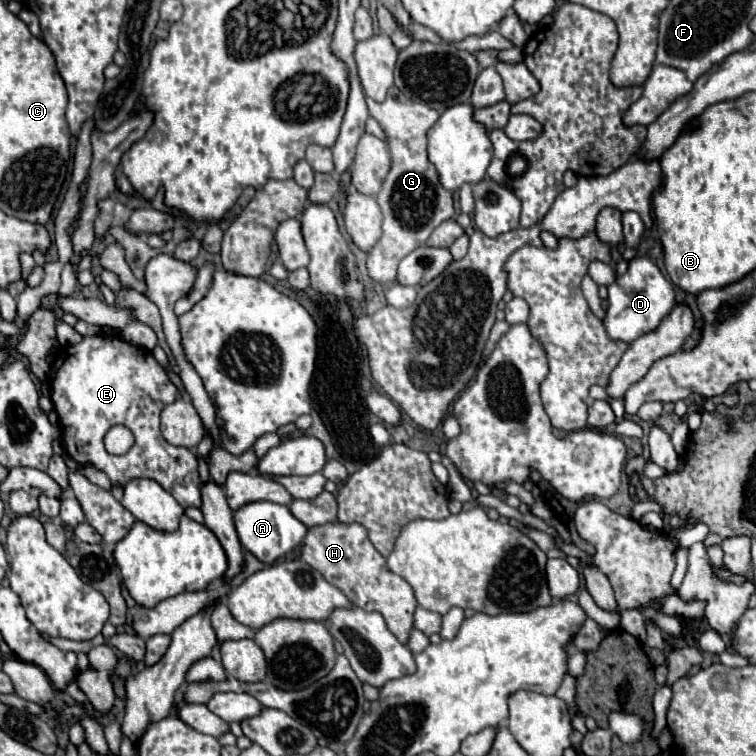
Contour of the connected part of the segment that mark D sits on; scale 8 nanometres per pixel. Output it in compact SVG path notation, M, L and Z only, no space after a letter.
M636 256L630 260L626 274L618 276L616 281L608 286L608 308L604 316L606 334L612 340L630 344L640 334L658 326L660 320L672 310L674 304L676 300L674 300L672 284L662 276L658 266L646 256Z

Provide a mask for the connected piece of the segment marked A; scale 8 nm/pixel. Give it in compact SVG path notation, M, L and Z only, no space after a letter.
M250 502L242 506L234 512L234 524L244 550L252 552L264 564L272 564L276 562L276 558L292 552L302 544L308 532L308 528L290 512L288 506L274 502Z

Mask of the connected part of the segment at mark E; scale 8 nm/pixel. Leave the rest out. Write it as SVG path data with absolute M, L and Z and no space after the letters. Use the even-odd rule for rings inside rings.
M86 336L80 344L66 346L58 350L56 360L48 374L52 402L60 418L62 426L62 442L66 448L66 454L76 460L80 466L94 466L112 480L112 484L124 486L132 478L152 478L156 480L166 492L170 492L182 508L188 506L200 506L200 478L198 478L198 462L196 456L188 448L172 446L164 440L160 432L160 412L166 404L176 400L176 388L170 382L164 368L154 360L152 352L144 352L142 348L136 348L134 344L124 342L118 336ZM122 424L132 430L134 434L134 446L124 456L112 456L104 450L104 436L106 432Z

